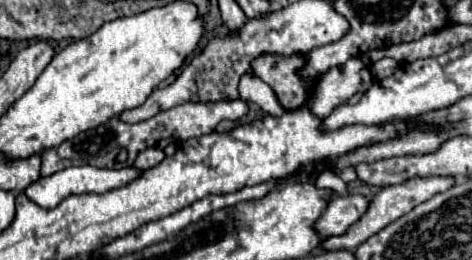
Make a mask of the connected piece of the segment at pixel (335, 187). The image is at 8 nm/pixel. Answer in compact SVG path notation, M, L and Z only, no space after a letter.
M324 171L320 173L320 177L316 179L316 187L318 189L328 189L334 195L344 195L346 193L346 183L332 171Z

